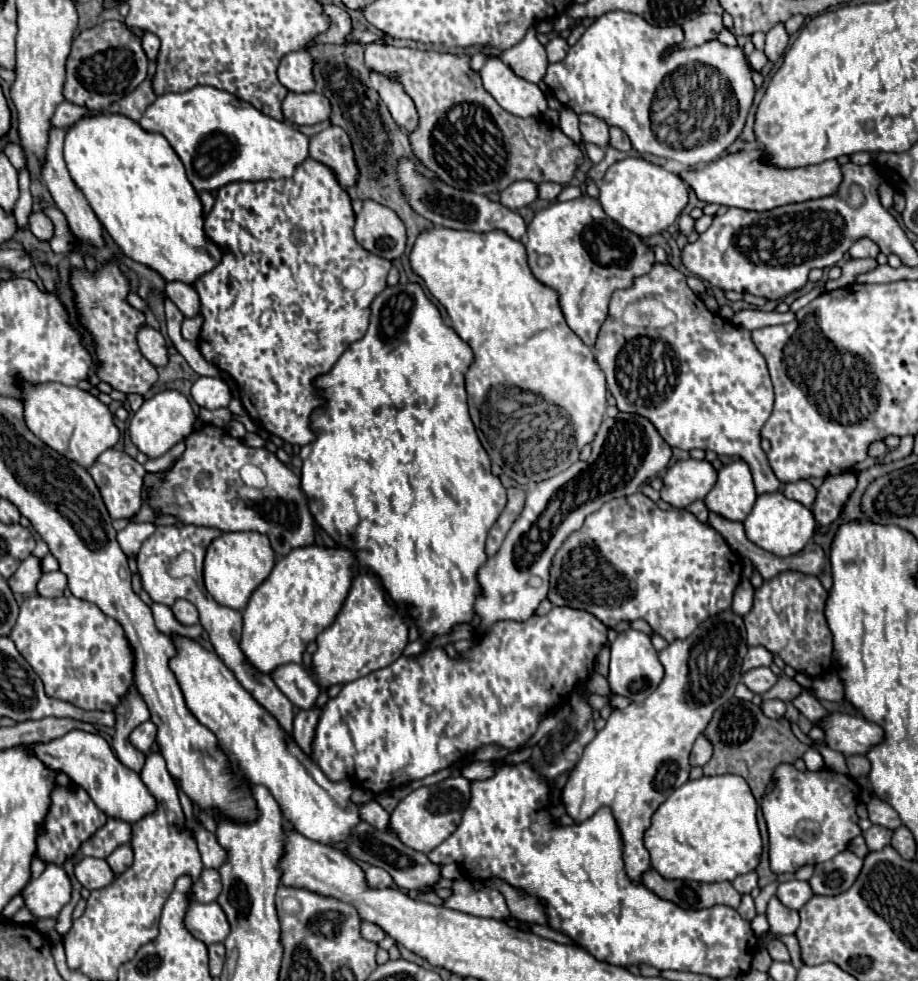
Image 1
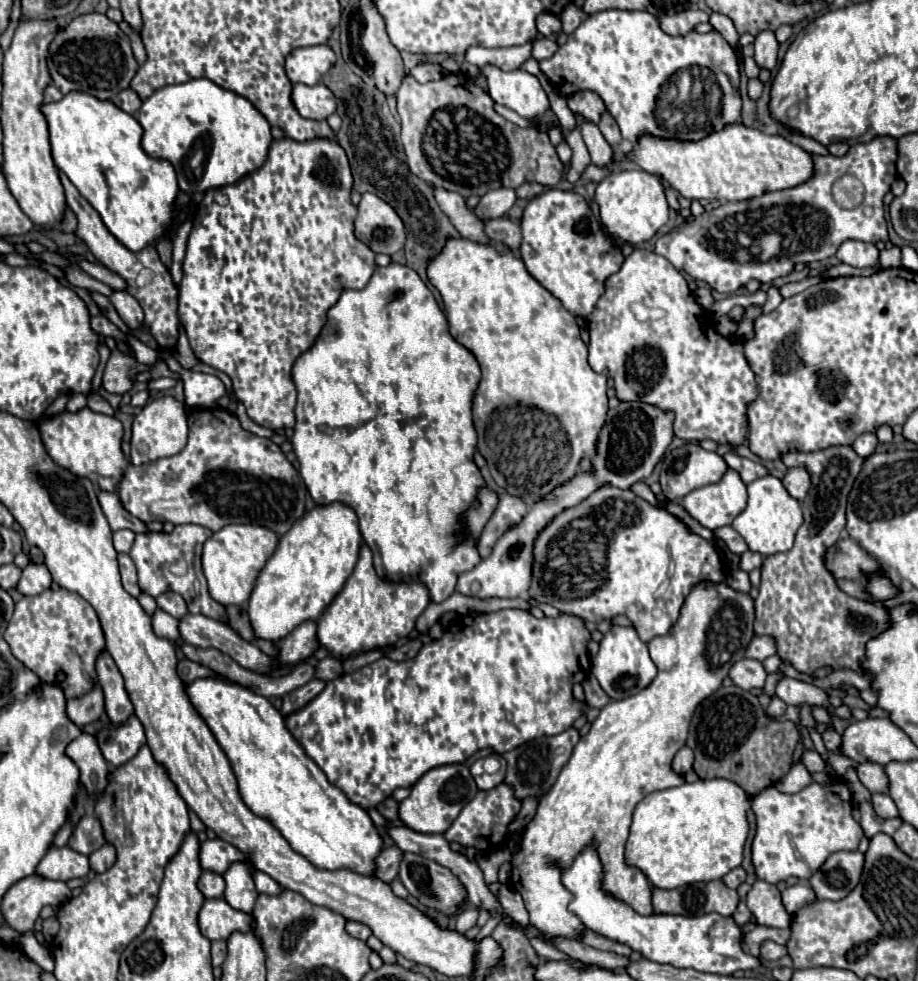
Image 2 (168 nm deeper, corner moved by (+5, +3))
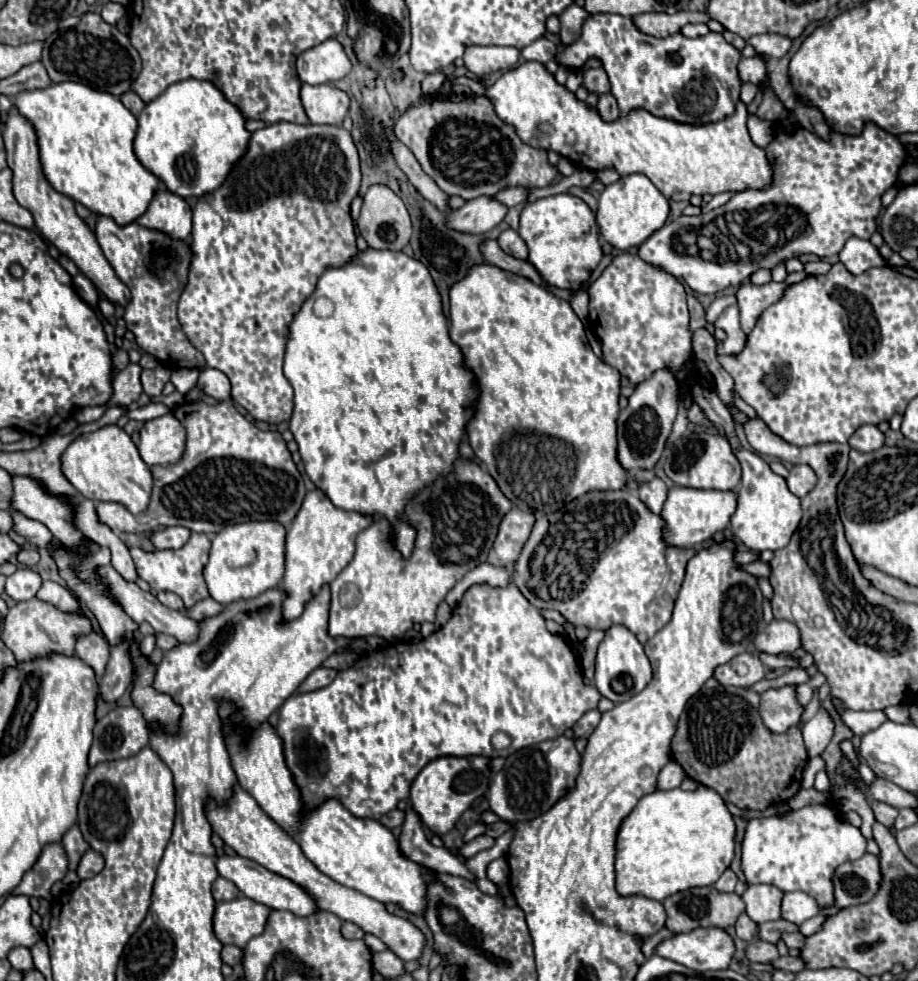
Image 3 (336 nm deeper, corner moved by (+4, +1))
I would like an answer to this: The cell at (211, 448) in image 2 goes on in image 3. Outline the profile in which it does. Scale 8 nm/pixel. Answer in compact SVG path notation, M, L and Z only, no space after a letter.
M221 401L217 405L207 403L183 403L175 409L175 415L187 431L187 447L179 461L167 467L149 467L153 475L153 493L151 503L139 515L133 515L121 503L97 503L97 513L103 523L109 523L117 533L145 533L157 527L181 525L195 533L215 535L227 525L245 523L245 521L277 521L285 529L291 525L295 515L301 509L305 497L303 477L297 471L291 453L279 431L261 431L251 421L247 421L231 401Z

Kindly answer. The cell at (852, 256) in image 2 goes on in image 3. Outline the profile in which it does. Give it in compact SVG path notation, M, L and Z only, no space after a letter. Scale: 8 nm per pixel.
M851 237L845 243L845 247L839 253L839 259L853 275L859 275L871 267L887 265L887 259L879 253L879 249L871 241L857 237Z

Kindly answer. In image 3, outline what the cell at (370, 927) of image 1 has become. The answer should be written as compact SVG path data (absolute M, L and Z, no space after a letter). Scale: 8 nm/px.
M349 921L343 923L341 933L343 933L343 937L347 937L347 939L363 939L363 937L365 937L365 931L363 931L361 927L357 927L355 923L349 923Z

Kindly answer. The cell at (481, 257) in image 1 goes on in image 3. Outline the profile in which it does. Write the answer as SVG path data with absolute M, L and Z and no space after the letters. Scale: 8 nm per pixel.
M487 263L473 265L461 281L453 283L449 289L449 301L451 301L451 329L449 329L451 341L461 347L461 351L465 355L465 365L477 375L477 385L481 389L477 407L475 407L475 417L467 425L467 441L473 447L475 455L485 463L489 475L493 475L493 479L497 481L503 495L521 511L531 511L531 513L539 515L539 511L553 513L553 511L561 509L565 503L581 497L583 493L587 493L591 489L625 489L627 477L625 477L623 467L617 463L617 437L615 437L617 435L617 413L619 413L617 401L619 401L621 375L617 369L601 363L601 359L591 351L591 347L587 345L583 323L573 313L571 305L565 299L547 291L545 287L535 285L531 279L525 279L521 275L503 271L503 269L487 265Z

